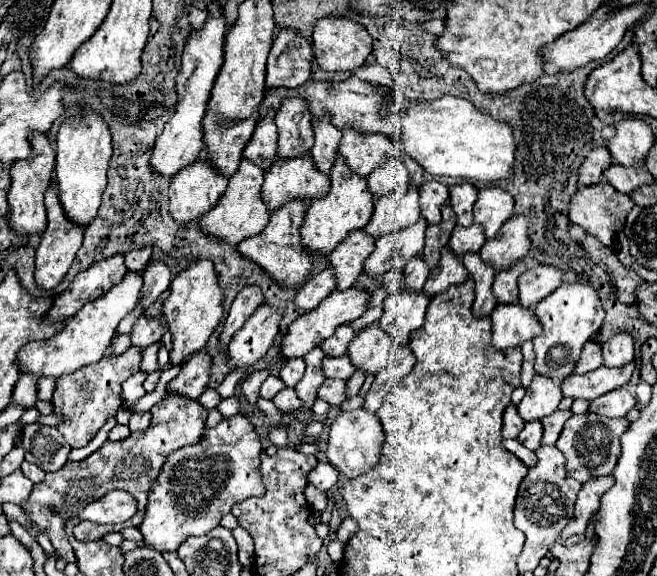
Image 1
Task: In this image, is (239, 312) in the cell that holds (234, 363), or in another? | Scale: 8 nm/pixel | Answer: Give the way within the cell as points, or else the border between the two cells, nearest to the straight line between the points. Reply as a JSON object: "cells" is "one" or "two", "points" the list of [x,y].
{"cells":"two","points":[[227,354],[233,336],[240,329],[243,329],[247,320],[263,303]]}

